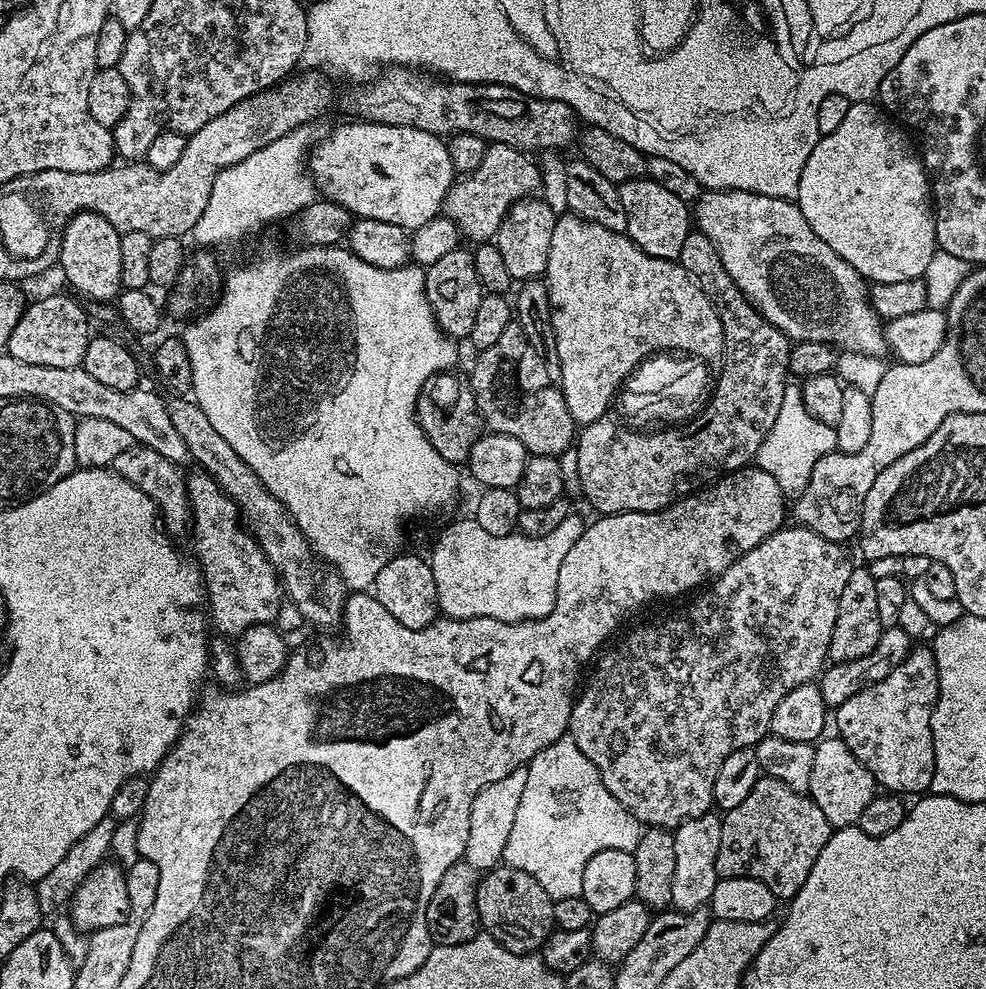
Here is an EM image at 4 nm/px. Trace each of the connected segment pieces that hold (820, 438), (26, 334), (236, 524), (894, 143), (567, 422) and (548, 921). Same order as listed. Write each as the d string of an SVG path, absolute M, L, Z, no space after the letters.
M793 386L782 392L778 400L779 404L780 409L776 412L776 421L773 422L768 437L765 440L763 437L757 445L758 454L755 463L757 467L766 470L770 478L779 482L785 493L803 493L811 481L816 463L827 452L836 451L836 430L826 427L809 414L800 397L799 387Z
M68 295L40 296L33 304L31 301L10 334L7 355L34 366L58 366L58 370L81 367L90 339L88 316L83 306Z
M189 475L186 480L187 507L192 508L191 555L200 569L206 606L212 610L211 623L213 620L226 635L235 637L255 624L272 624L277 619L282 586L255 535L242 523L240 507L221 490L214 477L199 475Z
M872 100L852 103L840 125L820 137L798 182L795 203L800 205L814 234L872 284L924 276L932 255L938 252L930 177L907 135L909 133L879 103Z
M511 323L502 330L502 336L498 338L498 342L494 342L494 346L483 349L479 353L480 356L476 360L476 365L472 368L472 376L470 375L470 383L472 385L472 393L476 396L476 405L480 411L481 421L485 425L489 424L492 432L501 432L510 438L518 438L518 442L522 442L522 446L528 448L529 453L534 456L554 456L563 457L563 452L573 447L574 441L578 435L578 425L576 419L570 414L570 410L564 401L564 393L559 387L552 388L528 388L524 389L520 385L520 376L516 371L520 368L520 359L524 355L529 355L528 340L524 337L522 326L518 323Z
M497 866L481 875L478 886L480 927L506 950L519 956L539 953L546 938L556 928L554 901L530 874L517 868Z

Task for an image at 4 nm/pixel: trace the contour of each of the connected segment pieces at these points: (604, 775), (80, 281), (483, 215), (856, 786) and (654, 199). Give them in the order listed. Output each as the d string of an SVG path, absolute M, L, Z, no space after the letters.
M800 527L804 528L779 528L777 532L758 542L758 546L754 546L749 552L739 553L719 576L696 594L701 596L691 597L693 600L681 612L666 617L661 624L638 625L633 632L625 634L624 640L613 646L612 652L605 651L587 673L572 705L568 732L578 750L582 750L582 754L586 754L590 762L594 762L606 790L610 790L610 794L614 794L614 798L618 798L622 807L630 810L630 814L634 814L634 818L641 825L675 830L690 818L706 815L713 807L714 778L718 778L722 762L726 762L727 756L734 754L734 750L753 747L769 735L778 702L782 702L782 698L786 698L790 690L815 681L825 667L830 638L834 634L834 622L838 618L838 598L842 598L842 589L850 579L854 564L853 561L848 561L843 543L827 540L815 527Z
M80 210L75 215L68 217L62 231L58 236L58 248L60 244L60 260L58 256L58 266L66 270L66 278L71 287L76 287L78 291L89 296L92 300L104 300L100 302L112 302L120 295L122 285L120 282L120 271L122 270L122 248L120 237L122 233L106 218L102 218L98 212L91 210Z
M489 143L482 154L482 166L471 174L457 179L452 189L446 194L443 215L453 220L456 227L460 229L465 237L468 236L472 242L488 242L495 237L500 228L500 223L506 218L506 214L512 209L512 205L518 200L531 197L541 191L541 165L532 161L527 151L515 148L509 144Z
M821 739L815 745L814 771L810 774L807 795L811 796L818 810L826 814L833 829L851 828L859 825L862 810L866 810L866 806L870 806L870 802L878 794L878 785L870 770L854 758L854 754L844 745L843 740L828 739Z
M649 178L628 180L619 185L622 210L626 210L626 234L646 254L663 260L679 261L682 242L686 242L694 220L689 205L673 191Z

